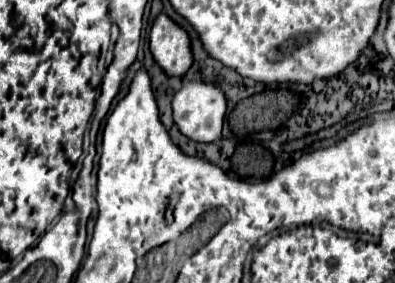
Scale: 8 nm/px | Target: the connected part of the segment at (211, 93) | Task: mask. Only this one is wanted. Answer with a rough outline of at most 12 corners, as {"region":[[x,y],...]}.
{"region":[[186,82],[172,100],[174,122],[196,142],[222,134],[226,94]]}

